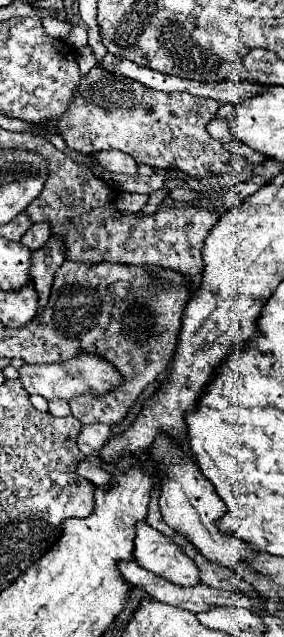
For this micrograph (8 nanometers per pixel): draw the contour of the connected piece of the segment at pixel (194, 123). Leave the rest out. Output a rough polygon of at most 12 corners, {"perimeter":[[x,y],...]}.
{"perimeter":[[95,66],[59,118],[67,146],[195,178],[247,160],[205,130],[219,102]]}

